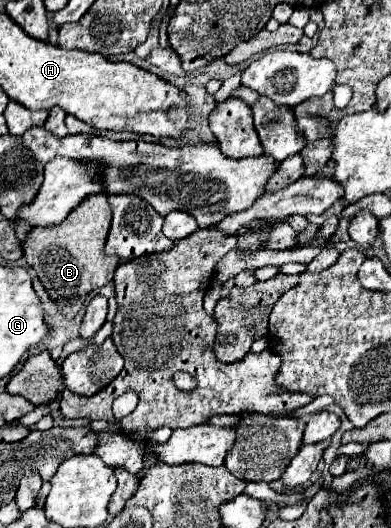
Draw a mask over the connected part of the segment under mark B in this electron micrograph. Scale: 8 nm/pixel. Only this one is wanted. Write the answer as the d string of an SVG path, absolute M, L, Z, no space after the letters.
M95 194L91 198L85 198L81 206L75 208L59 226L33 228L23 246L27 264L37 272L41 284L67 320L75 318L83 310L89 292L93 292L95 288L103 288L113 280L115 268L119 266L121 258L105 254L109 228L111 206L107 202L107 196Z

